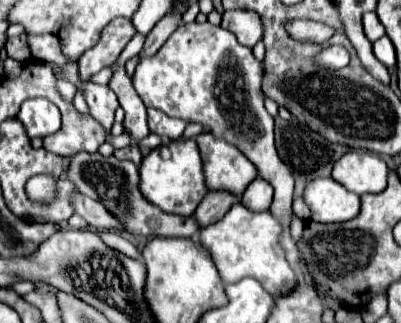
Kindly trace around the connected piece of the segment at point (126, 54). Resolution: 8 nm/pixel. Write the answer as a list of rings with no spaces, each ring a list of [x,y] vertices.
[[[137,34],[137,36],[127,44],[127,48],[123,50],[123,54],[121,54],[119,62],[121,62],[121,64],[125,64],[131,56],[139,54],[139,52],[141,52],[141,48],[143,48],[143,42],[145,42],[145,36],[143,36],[143,34]]]

